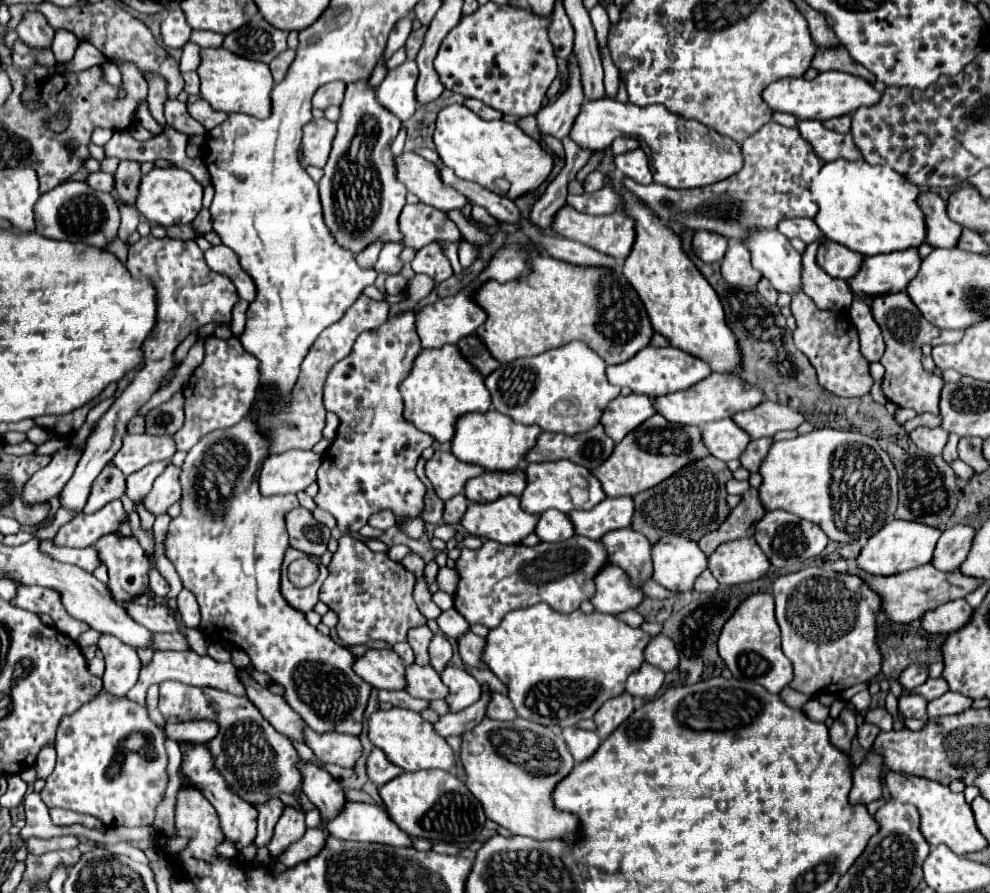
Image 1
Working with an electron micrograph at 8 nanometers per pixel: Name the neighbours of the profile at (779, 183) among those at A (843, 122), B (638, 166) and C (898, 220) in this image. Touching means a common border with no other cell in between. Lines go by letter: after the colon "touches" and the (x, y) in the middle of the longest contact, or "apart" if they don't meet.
A: apart
B: touches (637, 181)
C: touches (810, 193)

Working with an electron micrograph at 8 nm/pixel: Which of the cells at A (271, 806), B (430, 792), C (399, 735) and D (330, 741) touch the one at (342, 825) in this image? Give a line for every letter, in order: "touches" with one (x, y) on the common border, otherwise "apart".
A: apart
B: touches (397, 824)
C: apart
D: apart

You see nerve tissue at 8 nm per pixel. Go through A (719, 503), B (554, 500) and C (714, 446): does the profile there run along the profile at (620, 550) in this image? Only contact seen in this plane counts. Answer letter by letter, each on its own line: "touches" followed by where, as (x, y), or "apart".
A: touches (643, 535)
B: apart
C: apart

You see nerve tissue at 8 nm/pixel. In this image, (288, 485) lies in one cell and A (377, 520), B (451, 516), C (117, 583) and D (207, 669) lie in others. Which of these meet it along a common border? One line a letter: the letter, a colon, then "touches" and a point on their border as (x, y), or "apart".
A: apart
B: apart
C: apart
D: apart

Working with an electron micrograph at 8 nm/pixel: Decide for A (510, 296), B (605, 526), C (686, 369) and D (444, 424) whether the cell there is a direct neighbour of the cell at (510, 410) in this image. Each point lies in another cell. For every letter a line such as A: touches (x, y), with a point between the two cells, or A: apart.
A: touches (558, 347)
B: apart
C: touches (609, 380)
D: touches (488, 392)

